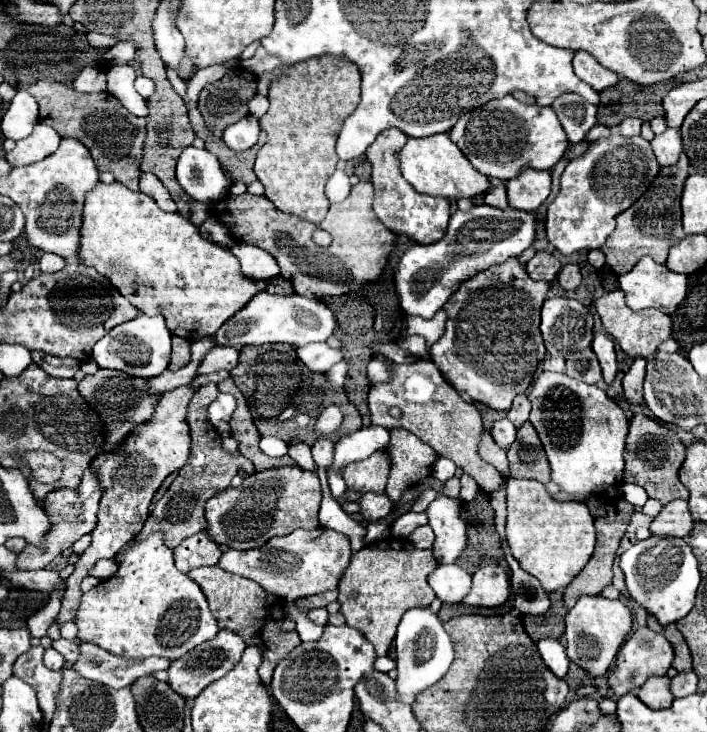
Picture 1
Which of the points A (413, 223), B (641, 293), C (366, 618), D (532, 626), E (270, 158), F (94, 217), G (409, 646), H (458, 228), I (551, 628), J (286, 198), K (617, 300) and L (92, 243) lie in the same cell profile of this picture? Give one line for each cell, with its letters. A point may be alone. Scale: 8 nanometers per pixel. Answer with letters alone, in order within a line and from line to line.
A
B
C
D I
E J
F L
G
H
K

